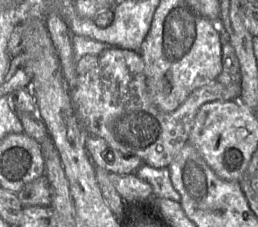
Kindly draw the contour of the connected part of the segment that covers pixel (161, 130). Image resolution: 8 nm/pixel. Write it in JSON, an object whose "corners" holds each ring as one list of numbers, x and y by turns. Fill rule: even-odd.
{"corners":[[111,47,102,51,98,55,97,65,85,74,78,75,75,88,70,89,75,114,88,135,103,138,112,148,123,155,137,156,145,164,154,168,168,167,178,155,188,141,195,116,203,104,238,99,240,94,241,83,227,86,215,79,192,91,173,112,160,111,150,100,146,86,144,62,140,53,118,47]]}

